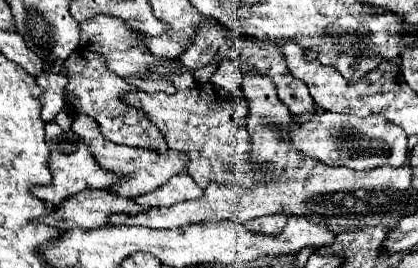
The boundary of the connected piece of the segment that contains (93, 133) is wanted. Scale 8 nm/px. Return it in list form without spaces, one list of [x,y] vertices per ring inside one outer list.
[[[83,113],[75,115],[75,121],[71,125],[71,129],[87,139],[87,143],[91,145],[91,153],[95,155],[95,159],[99,161],[101,167],[107,167],[109,171],[115,171],[117,175],[123,175],[123,183],[117,183],[113,187],[109,187],[111,191],[123,195],[123,197],[135,197],[135,195],[145,195],[149,191],[155,191],[157,187],[165,185],[171,177],[175,175],[181,175],[187,171],[187,163],[189,163],[189,157],[183,155],[181,151],[173,151],[173,149],[167,149],[165,153],[161,151],[149,151],[149,149],[141,149],[141,147],[127,147],[127,145],[117,145],[117,143],[111,143],[109,139],[103,137],[101,129],[99,129],[99,123]]]

